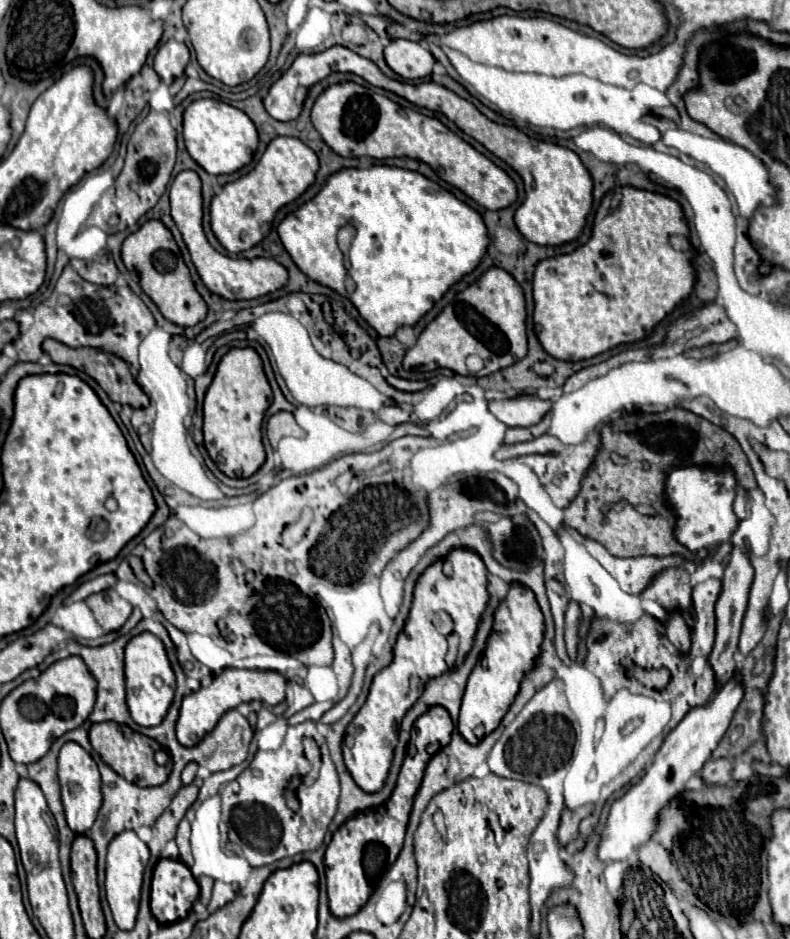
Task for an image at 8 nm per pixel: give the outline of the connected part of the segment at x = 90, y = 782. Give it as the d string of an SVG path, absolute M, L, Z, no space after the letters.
M66 743L58 755L58 779L60 779L60 787L62 787L62 804L66 811L68 827L78 835L88 833L88 829L96 821L98 805L102 805L102 791L100 791L102 781L100 781L98 765L92 761L92 757L80 745Z

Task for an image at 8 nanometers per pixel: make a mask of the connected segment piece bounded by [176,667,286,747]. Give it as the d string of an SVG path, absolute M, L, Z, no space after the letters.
M228 667L208 687L202 687L200 691L184 697L180 707L180 717L176 723L176 737L180 745L194 747L218 725L220 717L226 711L236 709L240 703L250 703L254 699L266 705L278 705L284 701L284 691L286 691L286 679L278 671L250 671L250 669Z

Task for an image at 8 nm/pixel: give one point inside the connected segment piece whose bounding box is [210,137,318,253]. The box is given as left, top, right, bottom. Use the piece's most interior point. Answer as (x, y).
(288, 167)

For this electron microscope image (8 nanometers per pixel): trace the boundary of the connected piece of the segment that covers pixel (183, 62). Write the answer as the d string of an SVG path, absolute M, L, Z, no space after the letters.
M170 39L158 49L154 57L154 71L160 75L160 79L166 85L170 85L174 79L178 79L184 73L188 61L190 61L188 47L184 43Z

